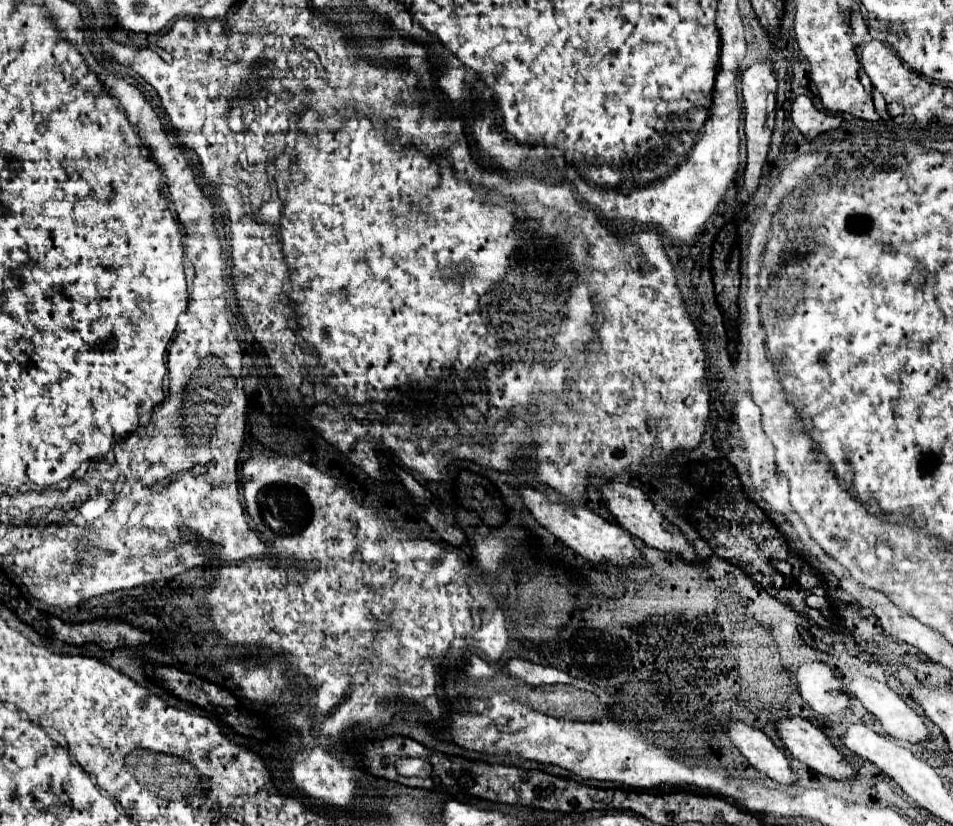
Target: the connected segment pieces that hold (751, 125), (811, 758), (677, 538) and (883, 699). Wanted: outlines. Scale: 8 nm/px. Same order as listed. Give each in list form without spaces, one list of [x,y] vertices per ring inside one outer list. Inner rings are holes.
[[[766,58],[756,60],[750,68],[742,72],[742,96],[744,96],[744,122],[746,122],[746,146],[748,146],[748,164],[744,172],[744,184],[738,194],[742,202],[748,202],[752,192],[758,186],[762,166],[766,162],[768,144],[774,128],[774,114],[776,114],[776,78],[772,72],[772,64]]]
[[[778,716],[774,718],[774,726],[786,750],[808,768],[838,780],[850,778],[854,774],[852,766],[844,762],[838,750],[824,736],[824,732],[816,728],[810,720],[804,720],[800,716]]]
[[[606,482],[602,486],[602,500],[604,500],[608,512],[618,520],[618,524],[624,530],[628,530],[632,536],[638,536],[640,540],[644,540],[648,546],[652,546],[656,550],[664,550],[664,552],[676,552],[688,562],[694,562],[698,558],[694,548],[682,536],[682,532],[678,532],[676,526],[666,522],[664,516],[654,510],[652,502],[646,498],[646,494],[640,488],[634,488],[630,484],[622,484],[622,482]]]
[[[856,672],[856,674],[852,674],[850,680],[848,680],[846,694],[852,696],[852,698],[856,698],[868,712],[872,712],[872,714],[880,720],[880,724],[882,724],[882,728],[884,728],[886,734],[890,734],[890,736],[894,736],[894,738],[908,740],[908,742],[912,742],[912,744],[922,742],[924,738],[928,738],[930,730],[926,728],[926,724],[922,722],[922,718],[920,718],[894,690],[890,690],[884,682],[878,682],[878,680],[874,680],[874,678],[866,678],[864,674]]]

